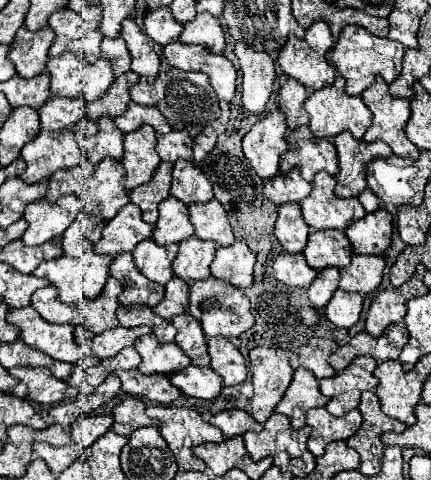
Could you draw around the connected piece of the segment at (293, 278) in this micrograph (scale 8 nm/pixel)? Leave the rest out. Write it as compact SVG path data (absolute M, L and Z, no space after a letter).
M287 252L279 254L275 258L273 270L275 270L277 280L281 280L283 284L297 286L297 288L303 288L303 290L307 290L309 284L317 276L317 272L307 266L303 254L287 254Z

